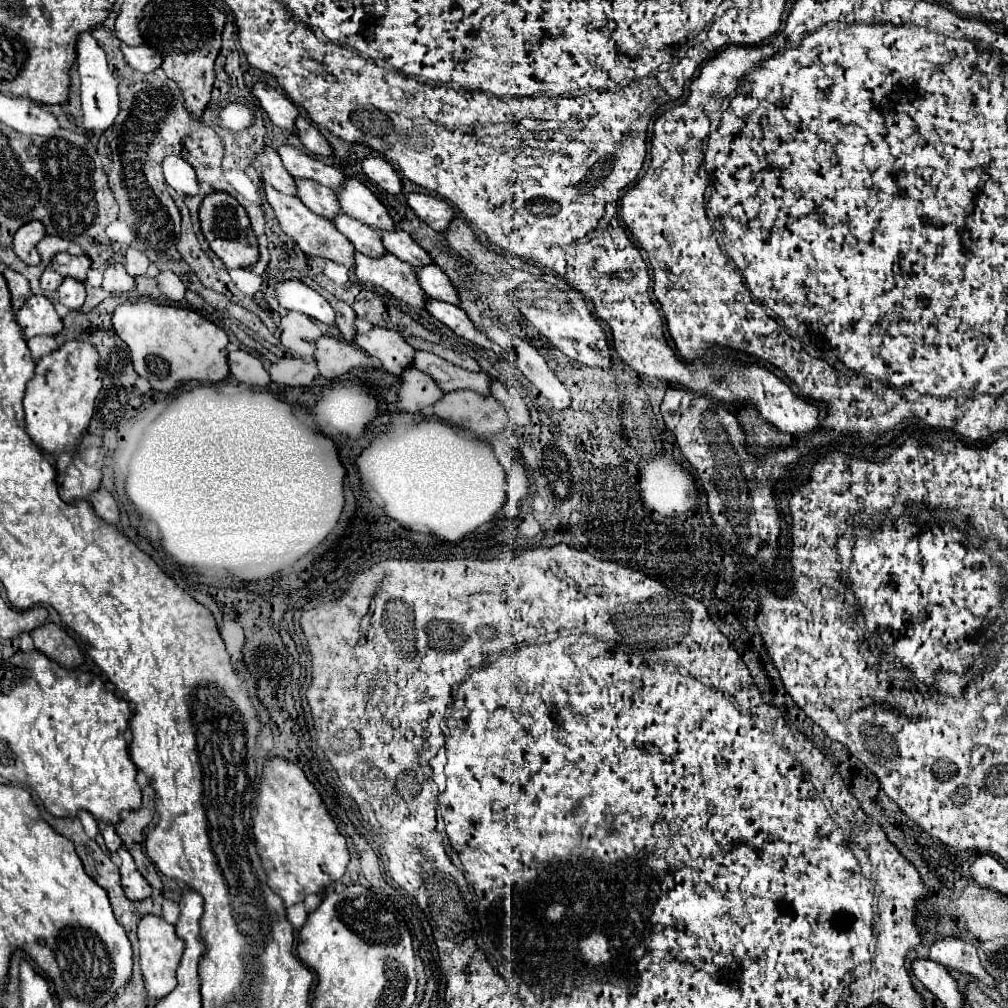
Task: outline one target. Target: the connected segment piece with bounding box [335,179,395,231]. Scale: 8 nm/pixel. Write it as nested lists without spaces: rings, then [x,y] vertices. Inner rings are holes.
[[[345,179],[341,187],[335,189],[335,197],[347,215],[359,217],[359,221],[367,221],[367,225],[373,229],[395,229],[387,209],[361,181]]]

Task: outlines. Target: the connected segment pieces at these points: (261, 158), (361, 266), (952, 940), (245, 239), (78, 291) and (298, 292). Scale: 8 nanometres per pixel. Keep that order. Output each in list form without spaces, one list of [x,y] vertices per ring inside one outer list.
[[[265,147],[263,151],[257,153],[257,163],[261,165],[261,177],[265,183],[275,185],[275,189],[279,189],[281,193],[287,195],[295,195],[295,185],[293,185],[293,177],[287,173],[287,169],[283,167],[279,155],[275,149]]]
[[[355,253],[353,259],[353,273],[359,277],[359,281],[383,287],[395,299],[411,307],[423,307],[425,293],[415,281],[415,267],[397,259],[391,253],[385,253],[381,257],[367,257],[363,253]]]
[[[939,937],[929,949],[929,959],[943,963],[947,969],[969,973],[987,985],[995,985],[993,977],[987,975],[987,971],[979,963],[975,945],[959,937]]]
[[[211,193],[203,199],[199,209],[201,231],[213,249],[213,253],[225,263],[227,271],[231,269],[249,269],[259,261],[259,243],[257,235],[251,231],[249,217],[245,209],[227,193]]]
[[[65,277],[65,281],[57,289],[57,301],[73,311],[81,309],[83,301],[85,301],[85,285],[81,281]]]
[[[285,281],[277,285],[277,299],[287,311],[303,313],[325,325],[335,325],[335,311],[317,291],[301,281]]]

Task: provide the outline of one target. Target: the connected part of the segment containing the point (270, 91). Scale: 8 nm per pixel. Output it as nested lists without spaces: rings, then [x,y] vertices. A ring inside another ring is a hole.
[[[255,83],[253,95],[259,99],[263,111],[267,113],[267,117],[271,119],[273,125],[295,131],[295,119],[297,119],[299,111],[285,93],[279,93],[269,83]]]

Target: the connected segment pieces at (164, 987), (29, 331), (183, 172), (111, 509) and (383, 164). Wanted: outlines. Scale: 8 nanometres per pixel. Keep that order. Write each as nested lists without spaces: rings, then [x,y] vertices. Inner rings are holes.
[[[145,915],[139,921],[137,935],[139,935],[139,963],[141,963],[141,975],[145,981],[145,991],[151,999],[159,1001],[165,995],[169,995],[177,985],[175,969],[179,967],[183,941],[179,941],[179,937],[175,935],[175,927],[157,915]]]
[[[33,295],[17,313],[17,323],[25,337],[57,335],[63,329],[53,303],[45,295]]]
[[[169,155],[163,161],[163,173],[165,173],[165,181],[169,187],[173,187],[177,193],[183,195],[199,195],[199,181],[197,175],[193,171],[193,167],[175,155]]]
[[[103,487],[99,489],[99,493],[91,499],[91,505],[95,509],[95,513],[107,523],[107,525],[117,525],[119,523],[119,509],[117,503],[113,499],[113,495],[109,491],[105,491]]]
[[[367,157],[363,161],[363,171],[371,181],[375,181],[387,193],[397,195],[401,191],[401,179],[397,177],[393,165],[387,159],[383,159],[383,157]]]

